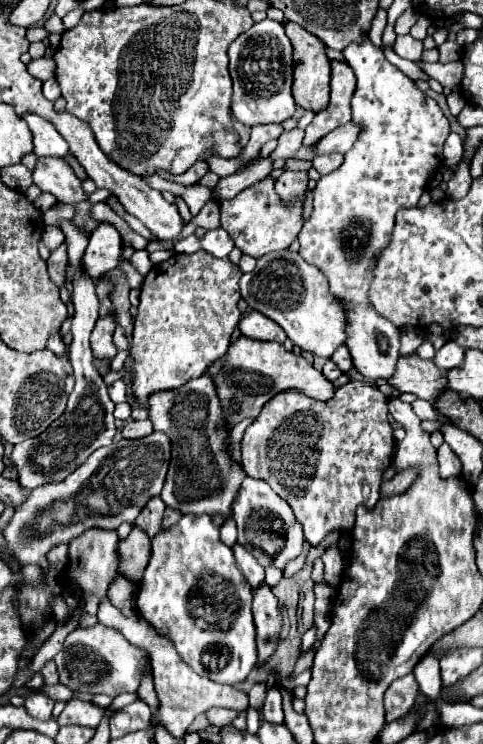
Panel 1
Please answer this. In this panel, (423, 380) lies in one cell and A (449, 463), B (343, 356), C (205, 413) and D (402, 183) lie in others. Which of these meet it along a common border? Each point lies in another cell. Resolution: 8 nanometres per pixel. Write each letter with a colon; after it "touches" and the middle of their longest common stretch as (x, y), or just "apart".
A: apart
B: apart
C: apart
D: touches (394, 367)

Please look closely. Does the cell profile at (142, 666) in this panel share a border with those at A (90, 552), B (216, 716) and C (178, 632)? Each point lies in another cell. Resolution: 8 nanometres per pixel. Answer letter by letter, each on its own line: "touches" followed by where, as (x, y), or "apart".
A: apart
B: apart
C: apart

